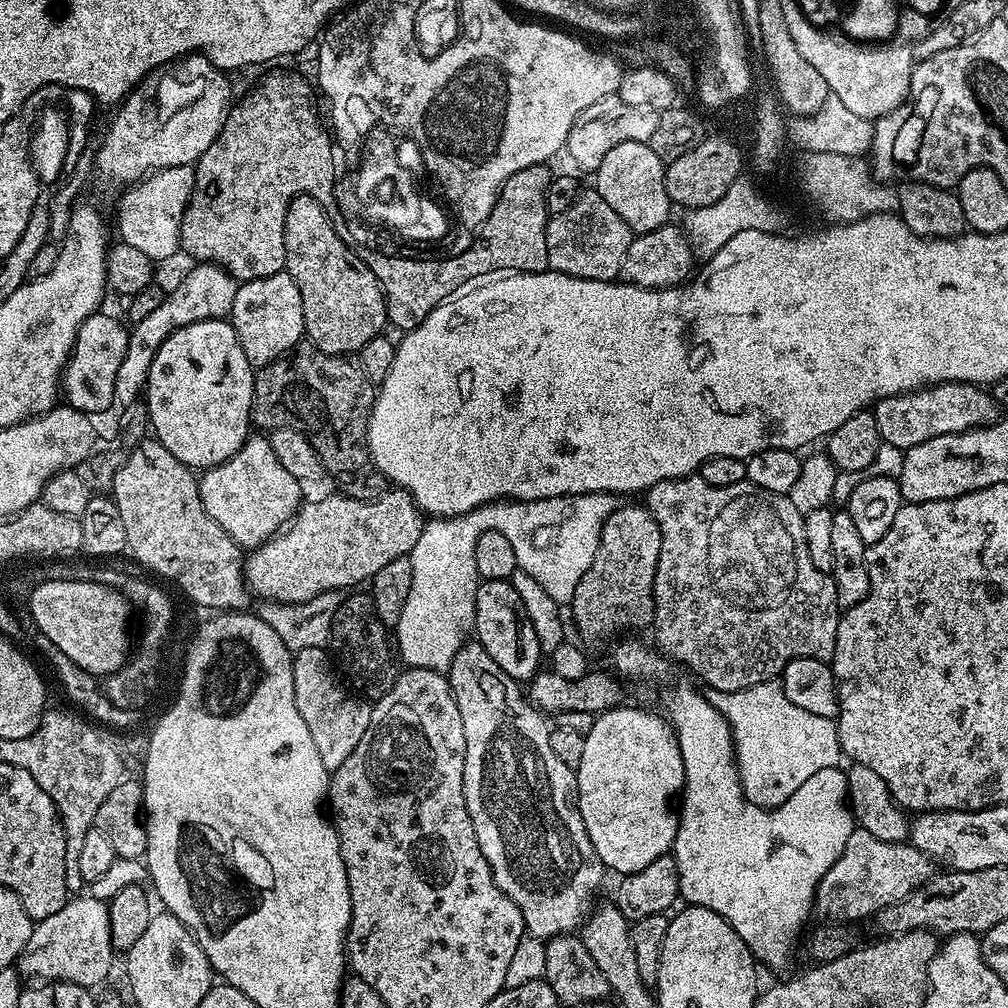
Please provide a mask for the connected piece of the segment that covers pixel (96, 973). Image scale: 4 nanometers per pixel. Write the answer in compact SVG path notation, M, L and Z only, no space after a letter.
M89 894L73 895L58 914L35 921L30 938L20 952L18 969L24 976L59 978L92 990L95 984L102 983L111 974L112 956L114 949L107 903Z

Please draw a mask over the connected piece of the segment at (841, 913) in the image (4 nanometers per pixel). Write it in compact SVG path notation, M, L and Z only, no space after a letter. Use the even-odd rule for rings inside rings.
M853 827L838 862L826 870L820 885L816 887L815 915L820 915L821 921L837 924L864 920L867 916L868 919L875 917L886 906L905 900L915 888L929 879L934 872L931 866L929 857L912 843L882 842L882 838L874 838L870 830Z

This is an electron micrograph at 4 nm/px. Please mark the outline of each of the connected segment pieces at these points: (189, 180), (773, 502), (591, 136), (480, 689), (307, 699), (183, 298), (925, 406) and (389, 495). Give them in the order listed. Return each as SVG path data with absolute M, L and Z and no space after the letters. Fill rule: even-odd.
M193 165L170 166L166 170L158 170L154 175L146 177L127 189L124 201L116 212L116 224L120 227L119 239L123 243L135 246L142 250L146 258L153 262L168 260L175 252L181 251L180 231L182 230L182 218L186 214L186 206L192 201L192 191L196 185L196 170Z
M693 474L655 484L646 493L646 506L658 522L662 534L662 550L658 554L654 574L654 622L651 627L651 631L656 632L657 649L660 647L670 659L685 664L694 675L701 676L708 688L723 692L746 690L750 686L758 686L758 682L777 679L794 658L813 656L825 662L831 661L842 615L840 603L836 601L836 583L829 573L818 570L818 566L810 562L810 550L806 550L804 517L794 510L794 502L790 502L786 494L762 490L762 486L754 486L747 479L734 486L710 486L710 482Z
M619 94L598 98L598 102L594 102L594 106L586 106L586 110L578 114L574 126L570 126L566 156L569 156L582 171L588 174L595 173L596 168L602 166L602 158L606 158L607 152L614 150L614 146L622 142L649 143L659 118L660 113L654 110L622 102Z
M466 642L454 654L454 662L446 673L448 684L452 688L452 697L458 706L458 714L462 714L462 731L466 734L466 762L462 770L462 786L464 787L464 797L466 798L466 810L470 814L470 822L474 826L474 834L478 838L478 846L486 858L486 862L492 867L492 877L500 890L509 896L510 899L522 910L524 927L527 935L536 936L539 940L549 941L553 936L563 936L572 934L583 925L588 919L593 907L592 895L600 888L600 883L606 877L606 869L590 838L586 834L586 826L582 822L580 807L576 805L576 773L566 762L558 762L554 750L550 750L550 724L547 724L545 713L530 703L525 689L478 642Z
M323 647L296 650L292 657L292 665L294 702L298 706L298 714L302 714L306 721L310 738L314 738L314 746L318 746L322 766L326 766L330 774L338 766L342 766L342 762L346 762L346 758L354 754L354 746L362 742L362 734L366 734L370 726L372 704L345 687L334 667L331 655Z
M207 262L197 263L176 284L173 292L169 291L164 297L162 306L158 306L142 322L132 324L128 334L128 345L126 346L126 358L120 367L122 377L122 388L128 392L145 391L150 366L154 362L154 354L182 326L190 326L194 322L203 320L222 320L231 317L234 306L234 294L238 287L238 281L233 278L224 268L217 264Z
M929 384L927 388L917 388L915 392L882 398L874 405L874 415L881 441L907 450L922 442L930 442L930 438L995 424L998 405L991 391L974 384Z
M393 487L391 490L385 491L384 495L379 496L377 500L352 500L343 494L335 494L336 496L324 496L321 500L312 500L301 503L299 512L292 517L290 523L283 530L271 536L261 548L251 549L250 555L247 557L244 566L244 578L253 597L261 596L260 600L264 602L276 601L278 604L298 604L305 603L307 600L321 595L324 592L337 592L341 590L352 590L363 582L371 581L373 576L378 574L378 570L382 570L382 566L386 566L390 562L394 562L394 558L402 558L414 550L414 542L418 542L419 536L422 535L426 523L425 513L420 511L418 505L412 500L412 495L405 492L402 488Z

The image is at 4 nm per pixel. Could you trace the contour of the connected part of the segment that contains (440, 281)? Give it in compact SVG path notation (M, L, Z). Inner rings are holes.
M548 164L526 166L518 174L510 174L501 186L490 218L478 230L476 241L465 252L448 256L445 260L407 260L404 256L389 254L384 259L384 276L380 288L388 307L388 324L400 328L401 333L417 328L430 310L444 303L461 287L460 280L484 278L487 272L547 272L546 226L549 222L548 191L552 185L553 169Z

